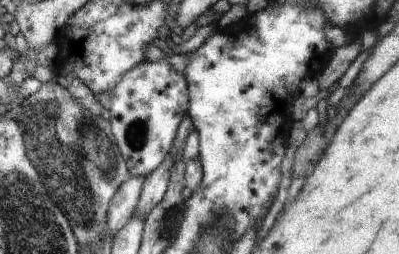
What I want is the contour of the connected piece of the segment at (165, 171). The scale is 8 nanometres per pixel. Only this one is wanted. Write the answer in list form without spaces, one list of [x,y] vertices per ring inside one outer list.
[[[169,151],[167,157],[165,157],[165,161],[149,177],[144,179],[139,203],[135,207],[135,215],[137,217],[145,219],[147,214],[153,211],[153,207],[157,207],[157,204],[163,199],[168,188],[173,161],[175,159],[173,159],[173,155]]]

